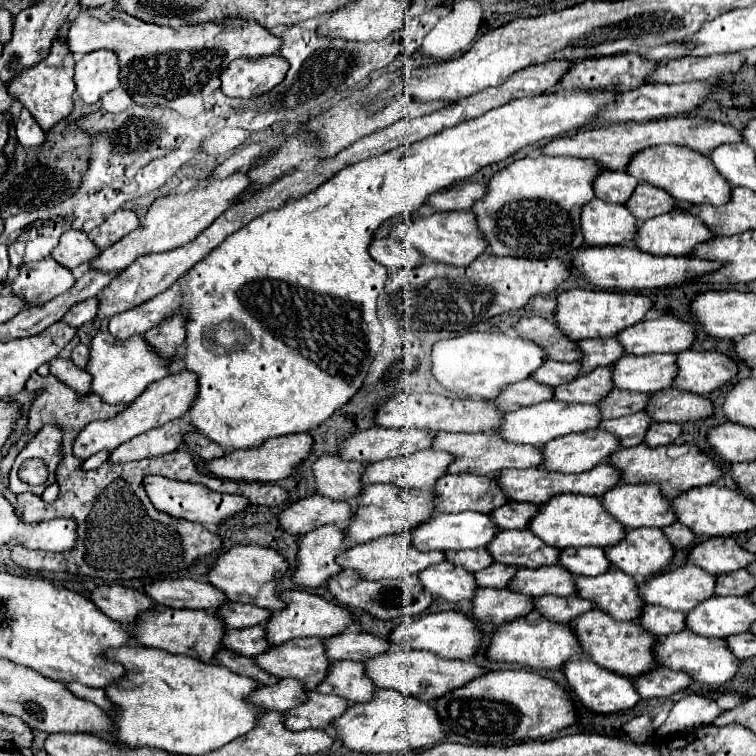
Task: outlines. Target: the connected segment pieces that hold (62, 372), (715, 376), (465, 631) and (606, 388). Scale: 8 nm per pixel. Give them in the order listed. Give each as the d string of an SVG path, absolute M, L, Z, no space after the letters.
M56 356L54 360L50 360L50 372L62 382L66 382L74 392L84 392L84 388L88 388L90 384L90 376L76 364L72 364L70 358Z
M686 350L686 352L676 354L676 366L678 366L678 372L672 380L672 388L678 388L682 392L692 392L692 394L708 394L720 388L722 384L726 384L736 374L736 362L718 352Z
M438 612L438 614L422 616L412 622L402 622L388 634L388 640L394 646L406 648L406 650L434 652L436 656L440 656L444 660L470 660L472 654L478 650L480 634L478 634L476 624L468 616L464 616L460 612Z
M596 368L568 384L554 386L554 400L558 402L580 402L594 404L612 390L612 380L608 380L608 368Z

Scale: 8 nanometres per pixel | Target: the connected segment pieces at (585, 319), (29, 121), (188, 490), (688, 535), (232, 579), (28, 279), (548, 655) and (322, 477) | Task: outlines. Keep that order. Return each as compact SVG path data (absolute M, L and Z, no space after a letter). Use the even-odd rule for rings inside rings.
M566 290L556 296L556 312L554 324L556 328L568 336L570 340L584 340L584 338L610 338L616 336L620 330L640 322L644 314L652 308L652 300L642 294L632 292L608 292L608 290Z
M22 108L20 112L20 118L14 122L14 130L16 130L16 138L22 146L30 148L30 146L40 146L46 138L44 130L40 128L40 124L34 120L34 116Z
M146 476L144 490L146 490L150 502L156 506L156 510L166 512L174 518L186 518L190 522L200 522L204 526L218 526L222 520L226 520L228 516L232 516L248 506L248 500L244 500L236 494L220 494L220 492L210 490L204 484L168 480L164 476Z
M674 522L666 528L662 528L662 532L674 548L686 548L694 540L694 534L688 528L684 528L684 524L680 524L680 522Z
M234 546L228 552L222 552L212 562L212 570L206 572L206 582L222 590L230 602L254 604L270 612L280 610L284 604L276 598L276 580L288 570L288 564L270 548L260 546Z
M44 258L22 264L18 276L10 282L10 290L14 296L24 298L28 308L34 308L64 294L74 282L76 280L68 268L60 266L56 260Z
M530 612L528 616L510 620L500 624L486 648L486 658L490 662L506 662L506 664L520 664L528 670L552 670L560 668L564 660L570 660L574 654L580 654L578 640L574 638L568 624L556 624L550 620L544 620L540 614Z
M322 456L314 462L314 486L316 494L326 496L330 500L354 502L360 494L360 474L366 464L360 462L344 462L338 456Z

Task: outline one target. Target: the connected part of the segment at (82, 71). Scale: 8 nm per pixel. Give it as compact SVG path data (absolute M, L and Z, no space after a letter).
M112 50L88 52L76 64L76 92L86 104L96 104L102 94L120 86L118 80L118 58Z

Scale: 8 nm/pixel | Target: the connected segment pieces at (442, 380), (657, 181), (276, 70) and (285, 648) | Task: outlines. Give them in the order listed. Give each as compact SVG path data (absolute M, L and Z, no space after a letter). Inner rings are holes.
M468 332L450 340L440 340L432 348L432 376L436 382L464 398L492 398L506 384L526 380L546 360L540 346L502 332Z
M680 146L644 148L632 156L626 172L632 174L638 182L646 182L656 188L662 188L664 192L676 196L676 200L690 202L690 204L720 206L724 204L724 200L728 200L728 192L732 190L730 184L722 180L722 176L718 176L716 168L712 168L712 160L708 160L708 156Z
M278 54L258 58L232 60L230 66L220 74L222 92L236 98L248 98L252 92L268 92L288 72L288 62Z
M322 638L288 640L254 656L254 662L276 678L296 678L306 690L314 690L316 684L320 684L330 664L324 656Z

